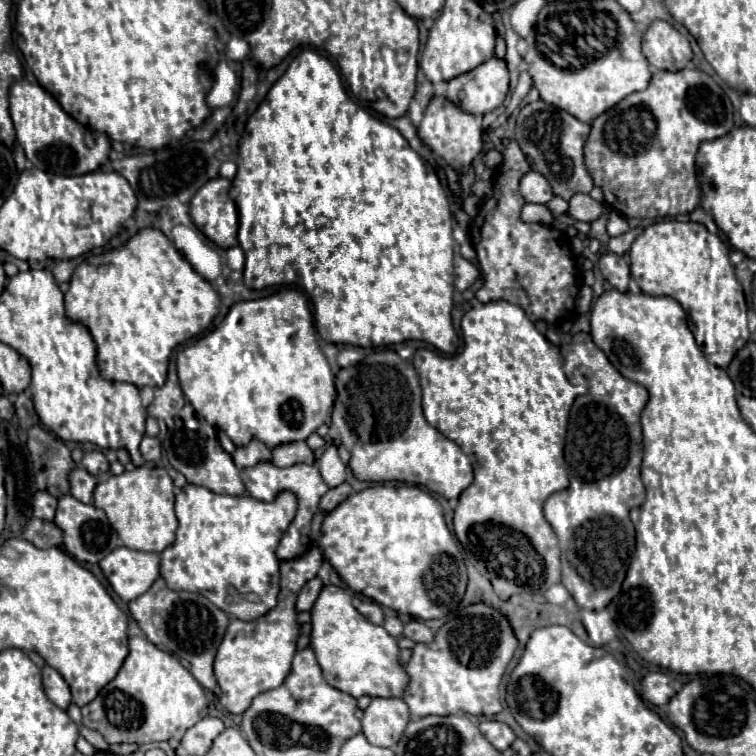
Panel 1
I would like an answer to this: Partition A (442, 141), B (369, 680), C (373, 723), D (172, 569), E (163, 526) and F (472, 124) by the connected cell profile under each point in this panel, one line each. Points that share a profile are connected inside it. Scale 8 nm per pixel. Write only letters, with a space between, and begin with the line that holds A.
A F
B
C
D
E

